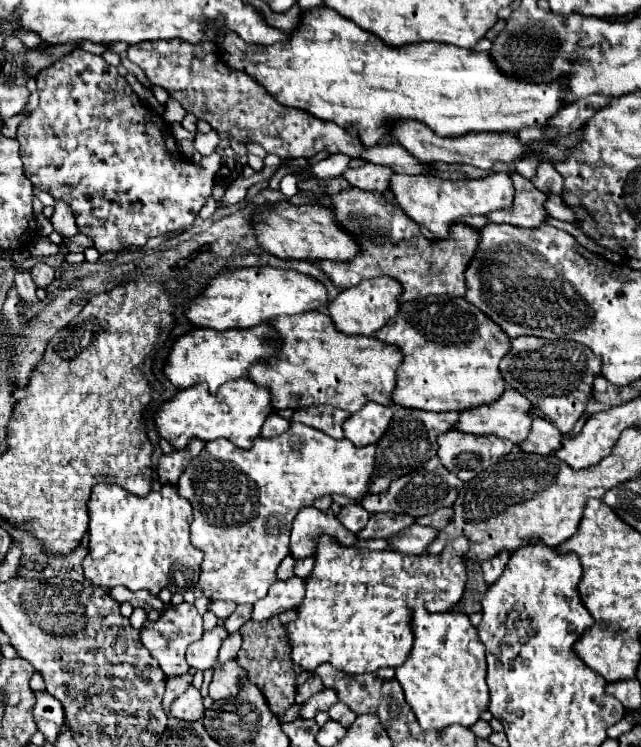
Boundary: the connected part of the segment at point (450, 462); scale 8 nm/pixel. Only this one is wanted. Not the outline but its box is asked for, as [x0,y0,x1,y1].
[437,428,513,480]

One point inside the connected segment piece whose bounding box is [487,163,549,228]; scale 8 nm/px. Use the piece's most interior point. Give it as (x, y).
(528, 211)

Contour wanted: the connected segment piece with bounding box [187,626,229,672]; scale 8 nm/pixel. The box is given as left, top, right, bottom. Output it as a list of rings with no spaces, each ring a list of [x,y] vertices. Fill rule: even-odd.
[[[215,626],[213,630],[205,632],[201,640],[193,642],[187,648],[187,664],[201,672],[211,668],[217,662],[217,652],[227,636],[229,636],[229,632],[223,626]]]

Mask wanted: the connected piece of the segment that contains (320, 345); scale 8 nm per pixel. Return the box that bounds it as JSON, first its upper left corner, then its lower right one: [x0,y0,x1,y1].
[249,312,403,414]

